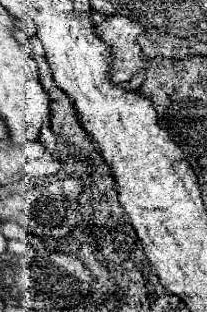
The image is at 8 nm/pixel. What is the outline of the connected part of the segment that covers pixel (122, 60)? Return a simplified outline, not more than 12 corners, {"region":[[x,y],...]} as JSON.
{"region":[[125,16],[95,24],[115,54],[111,80],[125,82],[147,66],[137,44],[143,28]]}

